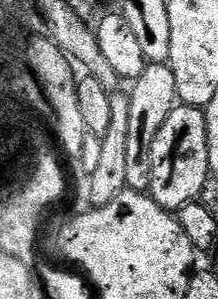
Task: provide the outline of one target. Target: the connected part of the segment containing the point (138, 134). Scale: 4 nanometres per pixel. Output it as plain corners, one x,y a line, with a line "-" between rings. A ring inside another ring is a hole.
152,61
130,89
127,182
126,186
132,191
147,192
151,185
151,147
160,133
160,128
168,119
168,114
174,111
178,103
175,74
169,64
162,61

